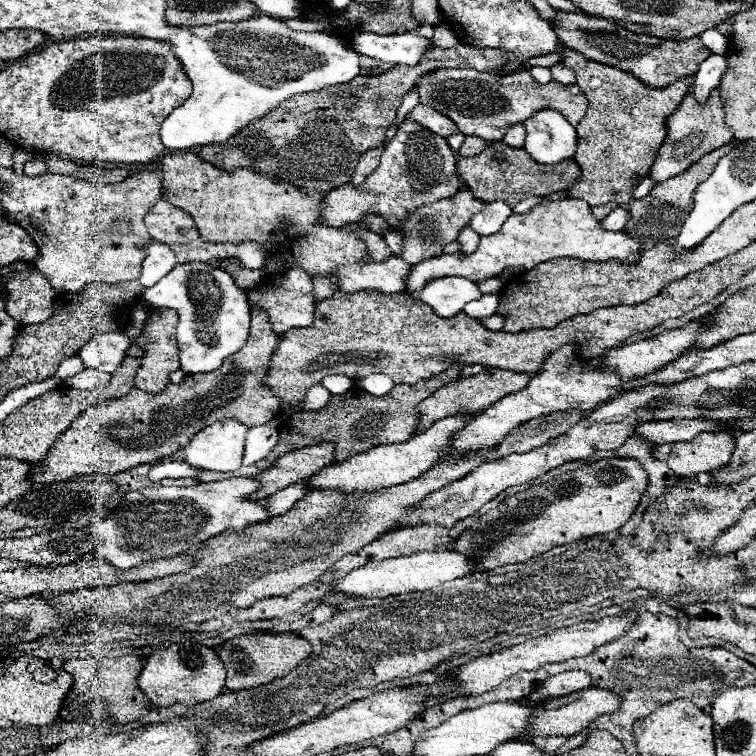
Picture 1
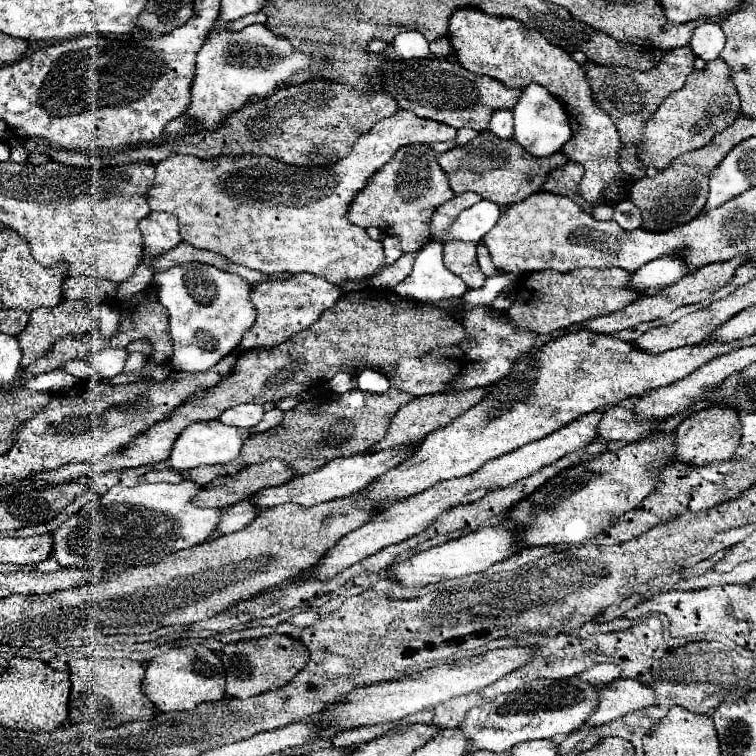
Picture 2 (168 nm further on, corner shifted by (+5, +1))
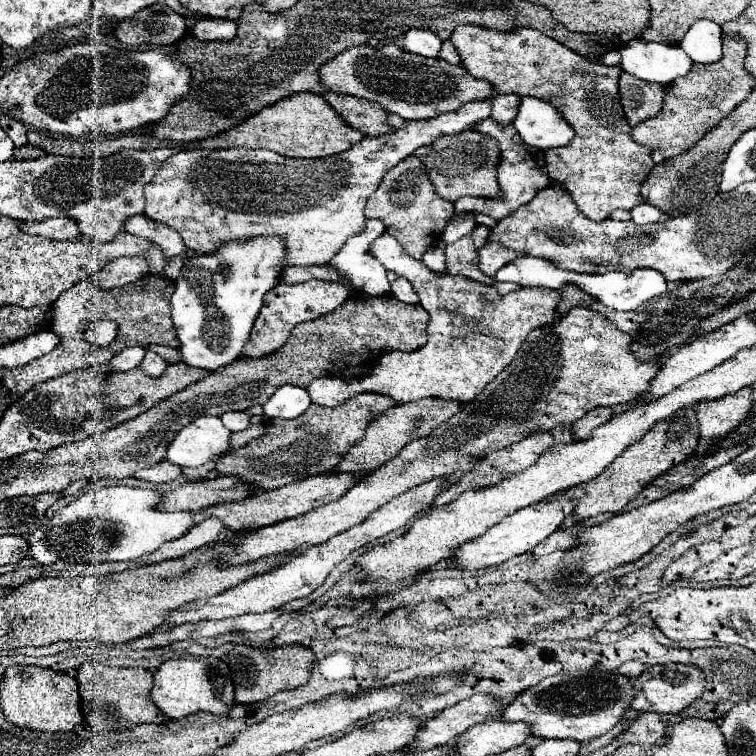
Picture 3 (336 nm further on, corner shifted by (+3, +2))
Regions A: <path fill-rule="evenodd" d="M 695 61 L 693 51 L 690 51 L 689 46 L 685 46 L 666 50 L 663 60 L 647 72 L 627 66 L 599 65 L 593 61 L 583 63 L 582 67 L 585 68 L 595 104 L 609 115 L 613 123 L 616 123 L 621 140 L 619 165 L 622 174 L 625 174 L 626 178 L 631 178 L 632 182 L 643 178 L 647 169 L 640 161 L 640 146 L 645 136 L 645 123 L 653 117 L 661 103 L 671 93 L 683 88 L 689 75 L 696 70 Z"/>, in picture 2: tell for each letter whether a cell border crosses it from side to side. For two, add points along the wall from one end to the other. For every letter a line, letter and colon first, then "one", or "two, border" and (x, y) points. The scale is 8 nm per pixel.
A: one

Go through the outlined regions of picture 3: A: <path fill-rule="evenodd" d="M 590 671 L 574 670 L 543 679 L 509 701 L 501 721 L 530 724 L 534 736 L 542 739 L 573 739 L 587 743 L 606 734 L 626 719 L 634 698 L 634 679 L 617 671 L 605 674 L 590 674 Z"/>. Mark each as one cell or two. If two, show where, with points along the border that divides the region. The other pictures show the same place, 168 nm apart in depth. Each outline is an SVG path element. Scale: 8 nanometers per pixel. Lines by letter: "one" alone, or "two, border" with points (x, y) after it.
A: one

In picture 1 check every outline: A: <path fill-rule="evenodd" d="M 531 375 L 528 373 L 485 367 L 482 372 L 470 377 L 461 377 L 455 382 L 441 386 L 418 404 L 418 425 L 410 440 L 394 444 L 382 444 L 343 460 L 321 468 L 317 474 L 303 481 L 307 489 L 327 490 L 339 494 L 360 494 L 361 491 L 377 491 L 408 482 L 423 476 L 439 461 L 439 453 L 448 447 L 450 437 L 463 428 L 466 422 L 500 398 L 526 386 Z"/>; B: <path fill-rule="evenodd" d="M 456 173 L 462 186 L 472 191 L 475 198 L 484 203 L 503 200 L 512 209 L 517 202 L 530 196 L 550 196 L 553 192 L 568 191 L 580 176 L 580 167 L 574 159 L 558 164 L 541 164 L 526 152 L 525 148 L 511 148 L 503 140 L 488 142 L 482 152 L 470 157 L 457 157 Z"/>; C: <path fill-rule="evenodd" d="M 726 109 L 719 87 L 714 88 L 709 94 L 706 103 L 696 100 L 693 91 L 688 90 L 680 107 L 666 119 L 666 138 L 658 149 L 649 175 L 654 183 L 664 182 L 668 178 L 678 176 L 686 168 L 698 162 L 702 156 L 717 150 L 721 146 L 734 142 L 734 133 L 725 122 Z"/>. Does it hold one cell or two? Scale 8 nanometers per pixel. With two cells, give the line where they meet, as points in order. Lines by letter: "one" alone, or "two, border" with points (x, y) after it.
A: two, border (472, 417), (469, 414), (441, 417), (436, 419), (427, 428), (415, 434)
B: one
C: one

